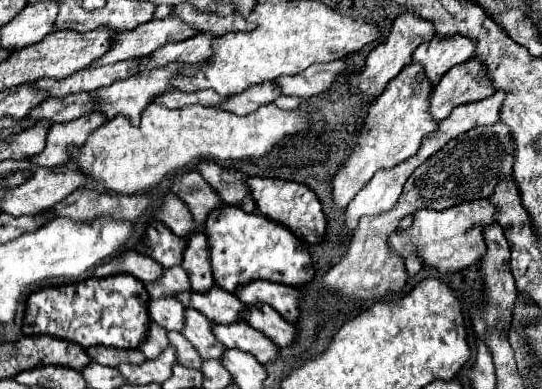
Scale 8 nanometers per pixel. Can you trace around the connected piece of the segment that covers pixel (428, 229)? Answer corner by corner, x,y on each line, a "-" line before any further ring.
471,200
457,206
451,206
443,212
437,210
419,210
409,230
391,234
391,248
403,258
409,252
415,252
425,264
437,268
439,272
455,272
465,266
475,264
487,250
483,230
495,224
495,206
485,200

